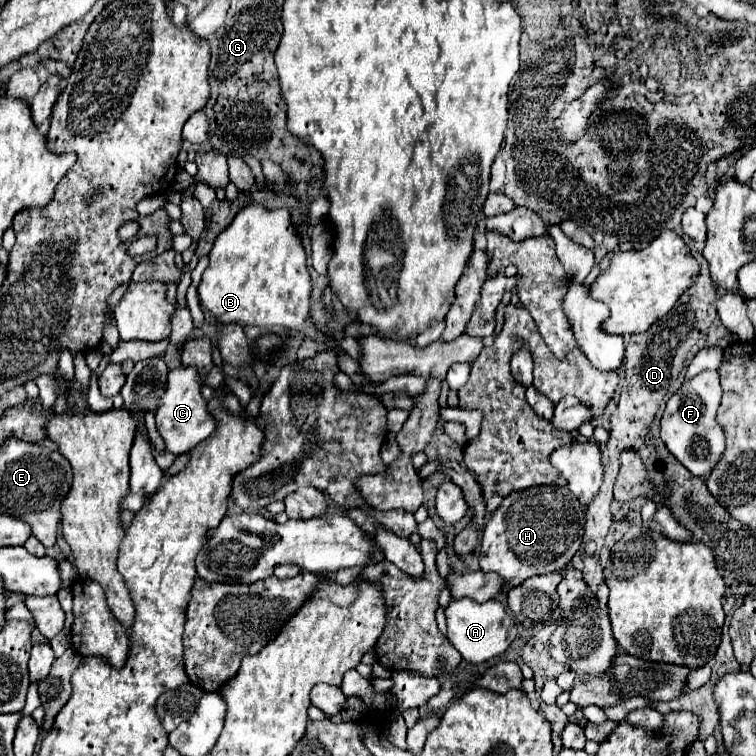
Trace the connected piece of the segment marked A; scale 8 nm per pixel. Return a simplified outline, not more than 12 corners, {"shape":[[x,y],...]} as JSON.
{"shape":[[451,599],[447,639],[467,663],[507,651],[517,621],[501,601]]}

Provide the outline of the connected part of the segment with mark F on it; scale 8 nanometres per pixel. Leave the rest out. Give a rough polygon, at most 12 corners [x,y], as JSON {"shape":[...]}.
{"shape":[[703,371],[667,401],[661,439],[695,477],[723,459],[721,383]]}

